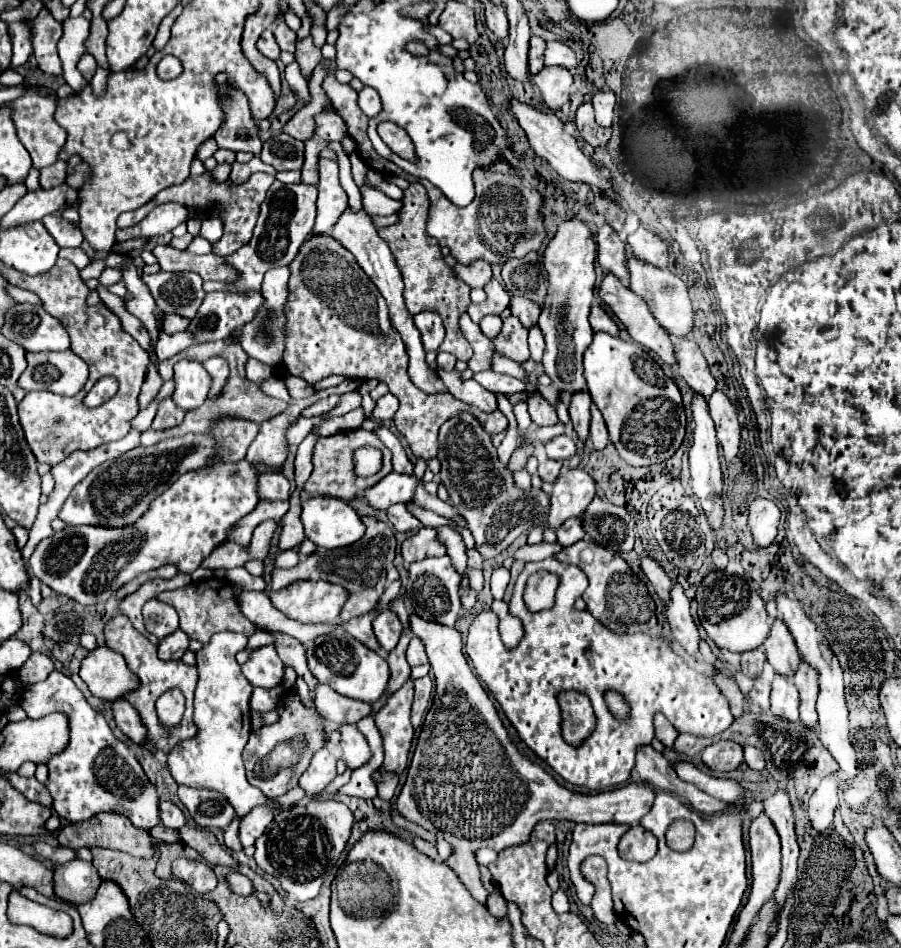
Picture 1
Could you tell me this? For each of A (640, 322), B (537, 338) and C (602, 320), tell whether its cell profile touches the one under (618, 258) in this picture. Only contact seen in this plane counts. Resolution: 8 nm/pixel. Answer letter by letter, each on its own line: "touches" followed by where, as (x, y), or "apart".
A: touches (617, 278)
B: apart
C: apart

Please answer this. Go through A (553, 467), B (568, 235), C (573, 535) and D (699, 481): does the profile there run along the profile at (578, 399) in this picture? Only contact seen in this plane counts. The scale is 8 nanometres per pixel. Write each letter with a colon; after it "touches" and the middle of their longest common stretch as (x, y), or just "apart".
A: apart
B: touches (576, 391)
C: apart
D: apart

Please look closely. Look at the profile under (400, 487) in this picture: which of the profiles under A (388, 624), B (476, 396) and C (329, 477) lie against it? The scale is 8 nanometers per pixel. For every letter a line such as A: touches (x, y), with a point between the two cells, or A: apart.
A: apart
B: apart
C: touches (376, 483)

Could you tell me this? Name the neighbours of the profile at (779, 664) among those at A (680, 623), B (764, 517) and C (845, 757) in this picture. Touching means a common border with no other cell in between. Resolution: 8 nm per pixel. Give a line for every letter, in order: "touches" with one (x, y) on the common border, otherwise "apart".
A: apart
B: apart
C: touches (791, 635)

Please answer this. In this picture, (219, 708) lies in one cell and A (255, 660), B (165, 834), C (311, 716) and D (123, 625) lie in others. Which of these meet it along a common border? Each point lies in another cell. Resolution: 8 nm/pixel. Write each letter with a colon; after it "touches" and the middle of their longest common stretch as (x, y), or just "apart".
A: touches (245, 677)
B: apart
C: touches (245, 772)
D: touches (192, 712)

